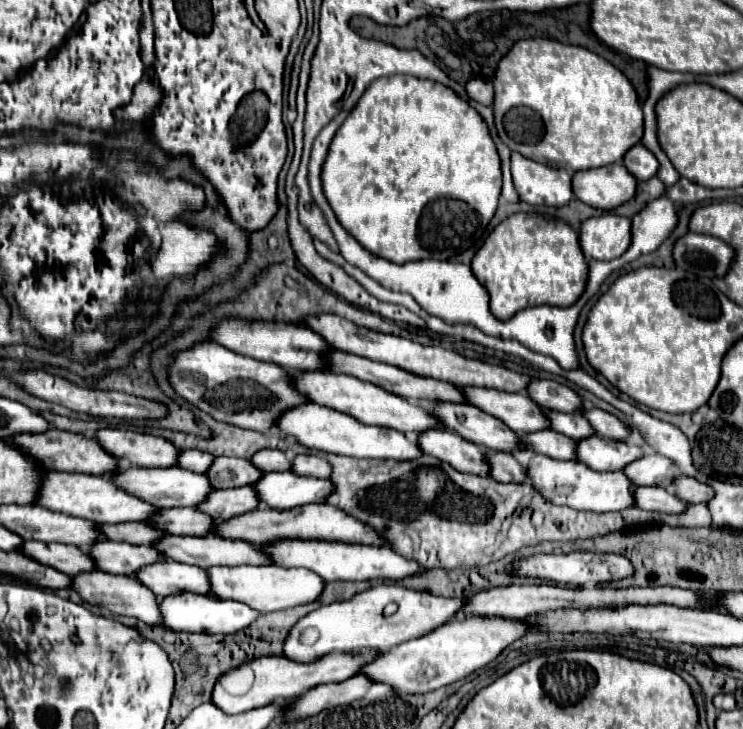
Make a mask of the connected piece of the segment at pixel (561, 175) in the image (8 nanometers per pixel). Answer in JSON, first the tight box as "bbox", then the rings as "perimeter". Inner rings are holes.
{"bbox":[512,153,574,207],"perimeter":[[[512,153],[512,177],[520,199],[530,205],[560,207],[574,195],[568,171],[550,169],[518,153]]]}

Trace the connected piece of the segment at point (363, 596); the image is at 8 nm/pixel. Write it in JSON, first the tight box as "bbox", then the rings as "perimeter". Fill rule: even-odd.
{"bbox":[284,585,466,663],"perimeter":[[[378,585],[364,593],[354,595],[350,601],[322,605],[320,609],[308,613],[292,627],[284,643],[284,655],[290,657],[292,661],[312,663],[332,651],[352,651],[362,647],[384,651],[388,647],[430,633],[432,629],[446,623],[450,617],[456,617],[464,609],[464,605],[466,599],[444,599],[444,597],[434,597],[426,591],[418,593],[412,589],[404,589],[400,585]],[[388,603],[396,603],[398,611],[390,617],[384,617],[382,609]],[[308,629],[316,631],[316,639],[312,643],[308,643]]]}

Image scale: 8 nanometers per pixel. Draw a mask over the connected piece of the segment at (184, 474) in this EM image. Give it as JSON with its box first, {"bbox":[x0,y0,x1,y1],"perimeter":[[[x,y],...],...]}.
{"bbox":[114,467,214,509],"perimeter":[[[170,467],[170,469],[120,469],[114,475],[114,483],[128,491],[130,495],[136,495],[140,499],[152,499],[146,503],[152,503],[160,509],[170,507],[198,507],[214,489],[210,487],[210,481],[206,475],[194,475],[194,471],[186,471],[182,467]]]}

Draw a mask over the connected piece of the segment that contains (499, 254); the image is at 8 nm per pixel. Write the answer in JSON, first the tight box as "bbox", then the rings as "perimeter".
{"bbox":[472,213,588,321],"perimeter":[[[514,213],[476,251],[472,273],[488,289],[494,317],[506,321],[526,307],[570,307],[576,303],[586,289],[588,265],[578,243],[578,233],[566,221],[540,213]]]}

